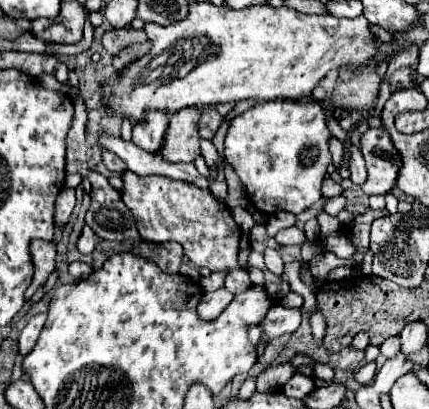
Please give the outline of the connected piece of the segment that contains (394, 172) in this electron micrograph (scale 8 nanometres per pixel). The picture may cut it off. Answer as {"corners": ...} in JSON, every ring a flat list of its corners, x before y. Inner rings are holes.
{"corners":[[369,128,361,136,361,152,367,162,367,182,361,186,365,194,387,194,399,176,399,152,391,146,387,130]]}

